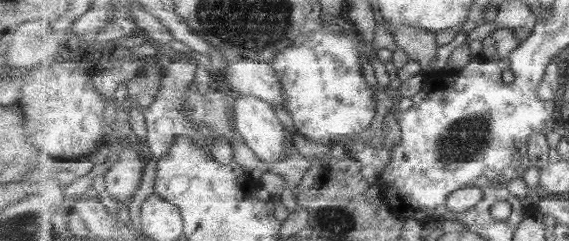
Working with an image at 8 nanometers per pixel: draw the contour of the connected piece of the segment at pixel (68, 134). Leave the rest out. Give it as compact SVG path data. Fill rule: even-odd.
M69 54L51 66L34 66L27 70L22 69L16 73L21 76L22 85L18 105L24 118L24 131L27 138L31 140L34 148L39 146L40 153L49 152L51 156L61 159L69 158L67 161L83 159L85 155L95 152L101 145L108 144L104 140L104 125L102 118L99 118L99 110L103 106L97 106L97 88L93 86L93 80L87 72L93 72L94 67L89 63L79 62Z

